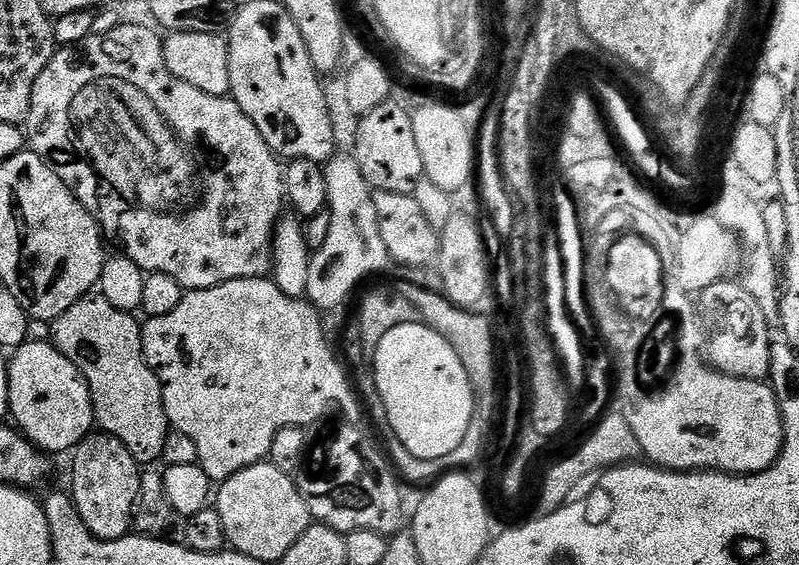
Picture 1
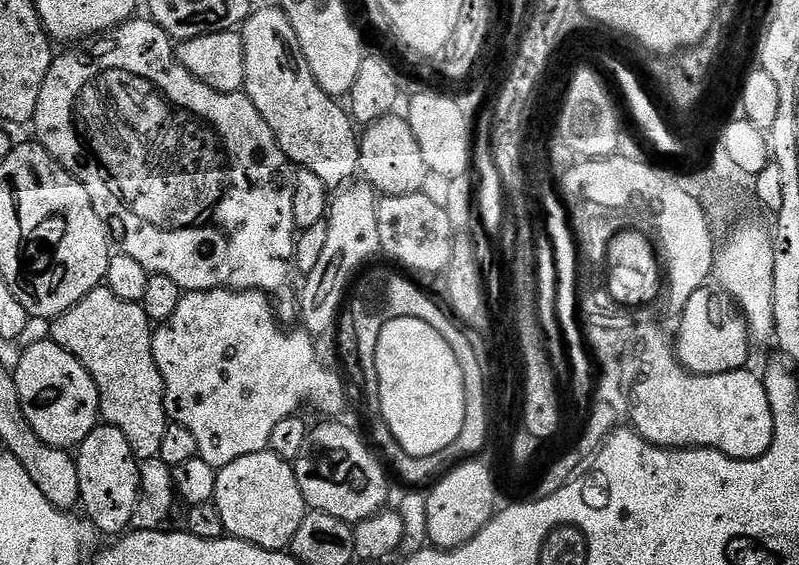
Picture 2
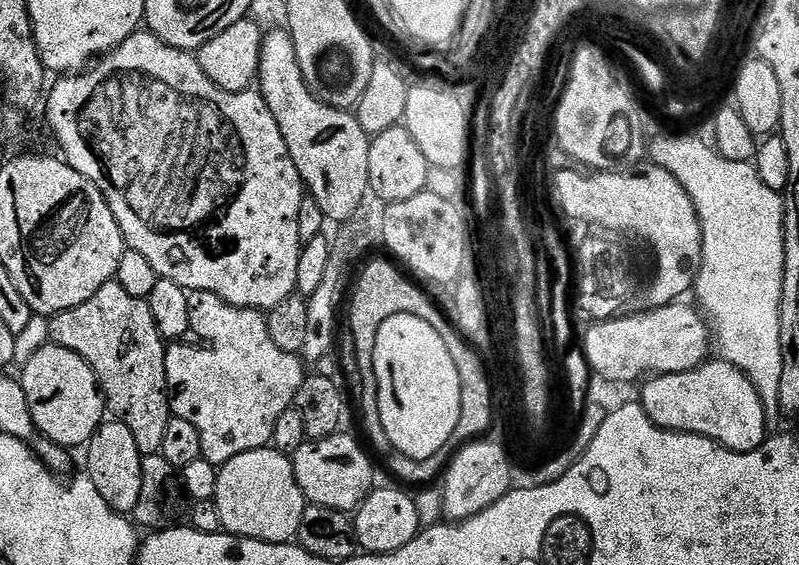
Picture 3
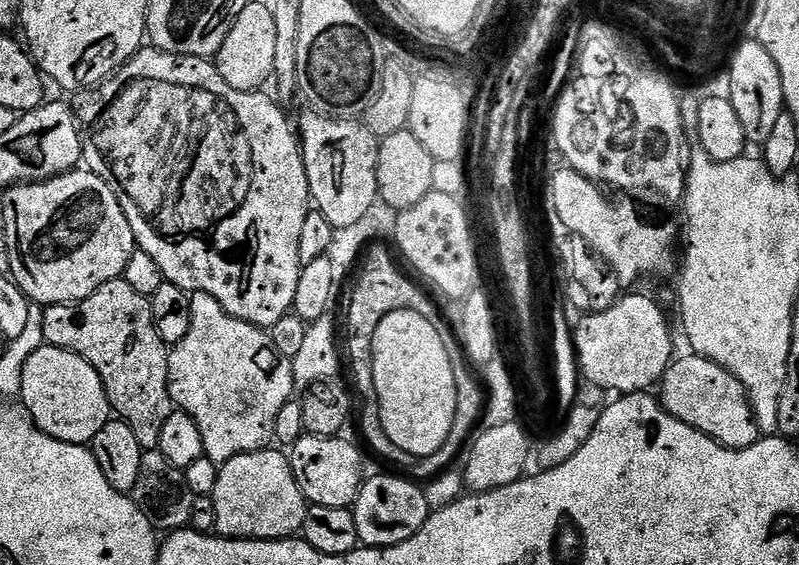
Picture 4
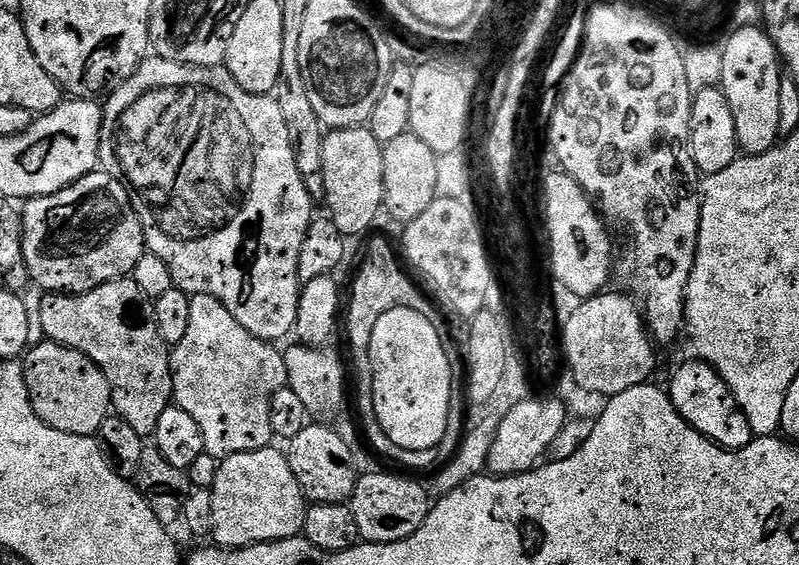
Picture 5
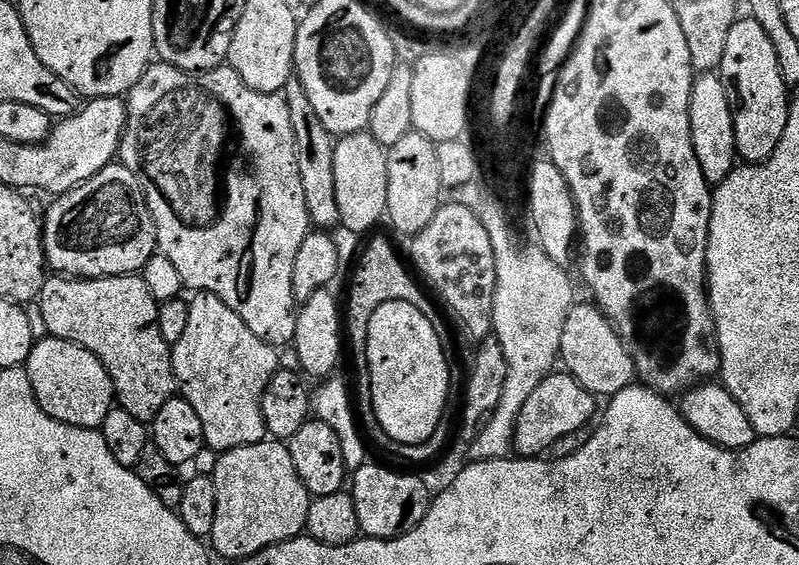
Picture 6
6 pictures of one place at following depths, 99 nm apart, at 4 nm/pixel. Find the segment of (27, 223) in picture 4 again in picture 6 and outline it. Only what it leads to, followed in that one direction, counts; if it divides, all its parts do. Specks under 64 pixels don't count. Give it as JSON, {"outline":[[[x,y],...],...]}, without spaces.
{"outline":[[[109,164],[94,178],[68,192],[59,193],[53,200],[56,201],[49,206],[48,213],[42,216],[44,256],[53,273],[81,280],[101,280],[103,276],[134,276],[143,273],[146,262],[157,255],[156,227],[144,197],[141,177],[125,164]]]}

